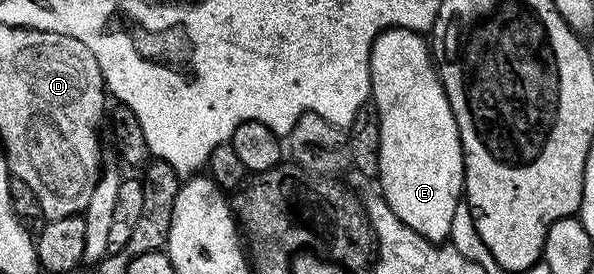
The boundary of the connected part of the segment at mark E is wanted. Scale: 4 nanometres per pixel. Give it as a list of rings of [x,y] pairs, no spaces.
[[[389,27],[388,30],[382,31],[376,36],[376,40],[371,45],[370,54],[366,59],[366,67],[372,70],[372,99],[376,102],[376,104],[374,104],[374,110],[380,117],[379,194],[390,205],[392,212],[394,212],[403,223],[410,225],[410,229],[414,229],[414,233],[426,237],[431,243],[443,244],[451,233],[454,209],[462,202],[462,196],[464,194],[464,150],[460,144],[460,134],[458,133],[458,125],[454,121],[452,106],[446,97],[444,87],[440,84],[440,77],[434,66],[429,40],[419,31],[411,31],[405,27]]]

